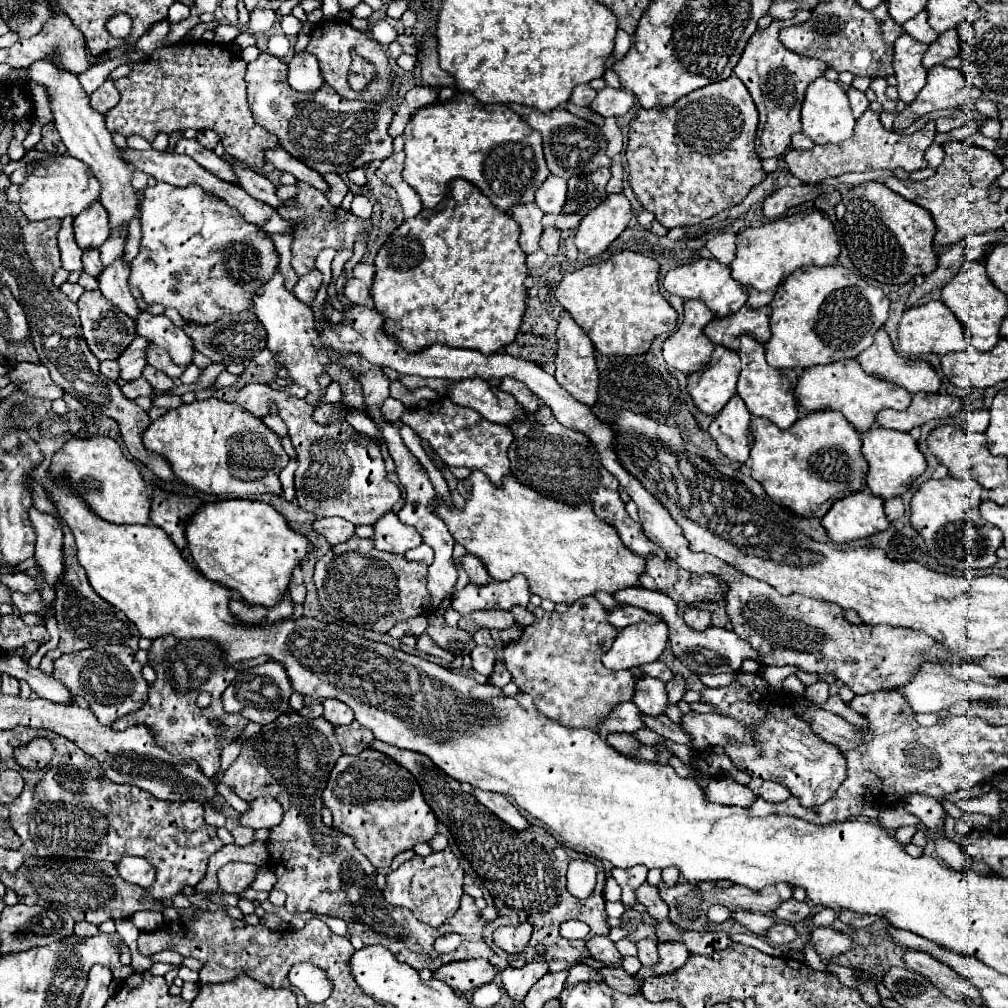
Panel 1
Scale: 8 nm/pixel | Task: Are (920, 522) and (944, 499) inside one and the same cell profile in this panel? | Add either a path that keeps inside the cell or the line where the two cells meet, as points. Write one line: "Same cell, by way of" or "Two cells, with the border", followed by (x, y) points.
Same cell, by way of (931, 508)

